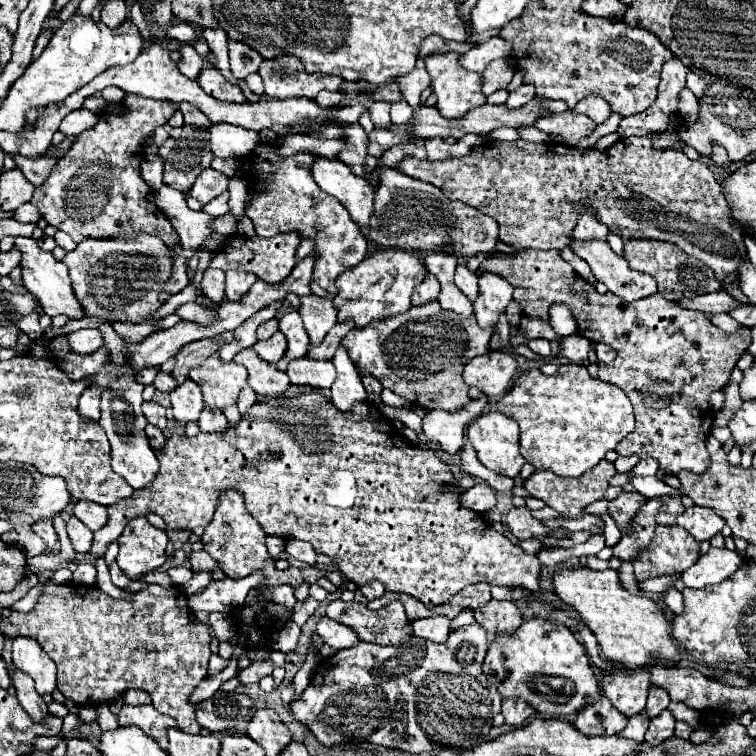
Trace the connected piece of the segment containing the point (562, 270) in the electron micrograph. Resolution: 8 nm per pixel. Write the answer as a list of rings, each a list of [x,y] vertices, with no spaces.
[[[519,250],[515,256],[497,252],[479,266],[477,274],[481,272],[493,272],[493,274],[503,276],[515,288],[513,298],[521,304],[523,314],[529,318],[549,320],[549,306],[553,302],[569,304],[573,308],[573,316],[577,320],[579,334],[591,342],[603,342],[617,352],[617,358],[611,364],[599,364],[597,376],[599,380],[621,388],[633,404],[637,424],[635,424],[635,430],[617,444],[615,452],[619,456],[637,454],[639,458],[655,458],[665,470],[665,474],[669,476],[677,474],[679,470],[691,470],[697,474],[707,470],[709,452],[705,448],[705,438],[711,432],[713,416],[715,416],[709,404],[709,394],[727,386],[733,366],[747,352],[751,344],[750,328],[745,327],[742,332],[726,333],[717,326],[713,326],[703,312],[683,310],[681,306],[675,306],[675,302],[665,300],[661,294],[655,294],[643,300],[635,300],[635,302],[623,302],[611,292],[599,294],[595,292],[595,286],[585,282],[571,268],[571,264],[559,256],[557,250],[549,250],[549,252]]]

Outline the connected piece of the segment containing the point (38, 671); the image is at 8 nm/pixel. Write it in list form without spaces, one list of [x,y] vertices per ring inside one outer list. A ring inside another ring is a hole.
[[[17,636],[13,640],[13,664],[33,678],[35,688],[41,696],[51,694],[57,688],[55,662],[41,650],[37,640]]]

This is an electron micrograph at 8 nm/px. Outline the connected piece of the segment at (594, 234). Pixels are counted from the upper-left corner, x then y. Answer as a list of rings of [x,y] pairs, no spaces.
[[[587,204],[585,210],[581,210],[581,214],[579,214],[577,226],[573,228],[573,238],[577,238],[577,240],[587,240],[587,238],[605,240],[607,232],[609,232],[609,228],[597,220],[595,210],[591,210],[591,206]]]

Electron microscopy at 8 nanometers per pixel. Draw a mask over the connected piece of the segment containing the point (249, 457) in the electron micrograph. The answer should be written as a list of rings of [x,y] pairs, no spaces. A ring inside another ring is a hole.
[[[301,392],[297,396],[257,396],[257,402],[247,410],[247,414],[243,414],[243,418],[237,422],[237,426],[227,426],[223,432],[197,434],[193,438],[171,434],[165,440],[165,446],[161,450],[155,450],[155,454],[157,454],[157,460],[159,460],[159,472],[155,476],[155,482],[149,482],[145,488],[135,490],[129,498],[107,506],[109,520],[101,530],[95,532],[95,542],[93,542],[93,548],[89,552],[91,560],[95,560],[97,556],[103,556],[107,546],[109,546],[109,542],[117,540],[119,534],[123,532],[125,524],[135,516],[147,516],[147,514],[155,512],[165,520],[167,530],[193,530],[195,526],[207,526],[213,520],[219,496],[223,492],[237,490],[245,498],[247,512],[263,526],[263,532],[267,536],[279,536],[279,538],[285,538],[285,540],[297,538],[297,540],[311,542],[315,552],[329,556],[339,566],[339,570],[345,574],[345,578],[353,580],[357,586],[363,586],[363,584],[367,584],[367,582],[371,582],[375,578],[375,580],[381,580],[385,584],[385,590],[405,592],[405,594],[421,600],[427,608],[433,608],[433,606],[439,606],[439,604],[447,602],[463,586],[475,584],[475,582],[487,582],[487,584],[493,584],[493,586],[523,586],[529,592],[539,594],[539,570],[541,570],[541,564],[539,564],[537,556],[525,554],[507,536],[497,532],[483,518],[483,514],[475,514],[473,510],[467,510],[461,504],[463,488],[457,486],[457,480],[453,478],[451,468],[449,466],[427,466],[427,462],[441,462],[441,460],[435,456],[433,450],[427,450],[427,448],[421,448],[421,446],[415,446],[415,444],[407,442],[405,436],[401,434],[401,430],[395,428],[395,424],[389,418],[385,418],[383,412],[379,408],[375,408],[375,404],[361,402],[361,404],[355,404],[351,410],[341,412],[341,410],[335,410],[333,402],[327,398],[325,392]],[[415,470],[427,470],[427,474],[431,474],[431,470],[439,470],[439,474],[443,474],[443,478],[439,478],[439,482],[431,482],[431,478],[427,478],[427,482],[415,482]]]

